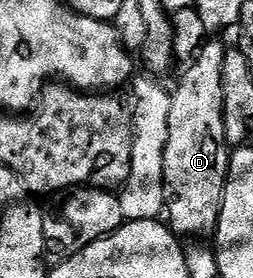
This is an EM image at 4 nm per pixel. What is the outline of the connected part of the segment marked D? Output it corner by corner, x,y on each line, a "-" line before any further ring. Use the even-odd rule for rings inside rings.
209,40
189,62
178,87
173,90
170,125
167,126
165,172
163,193
169,227
180,237
208,237
217,227
224,200
224,183
228,179
231,159
230,148
225,141
224,106
222,105
222,66
227,48
218,41

